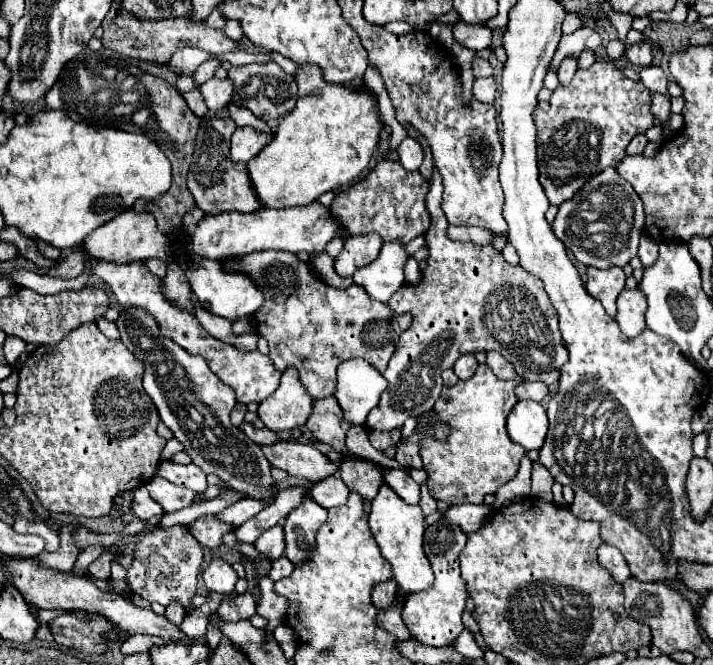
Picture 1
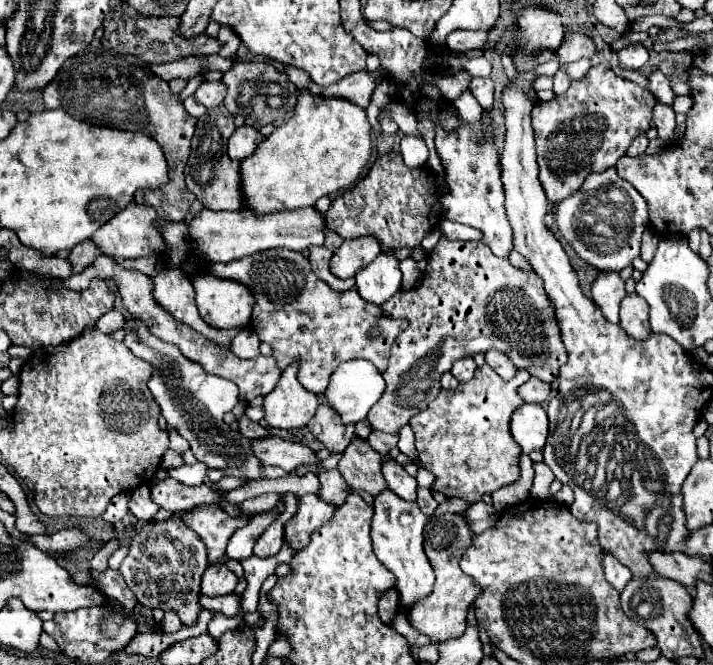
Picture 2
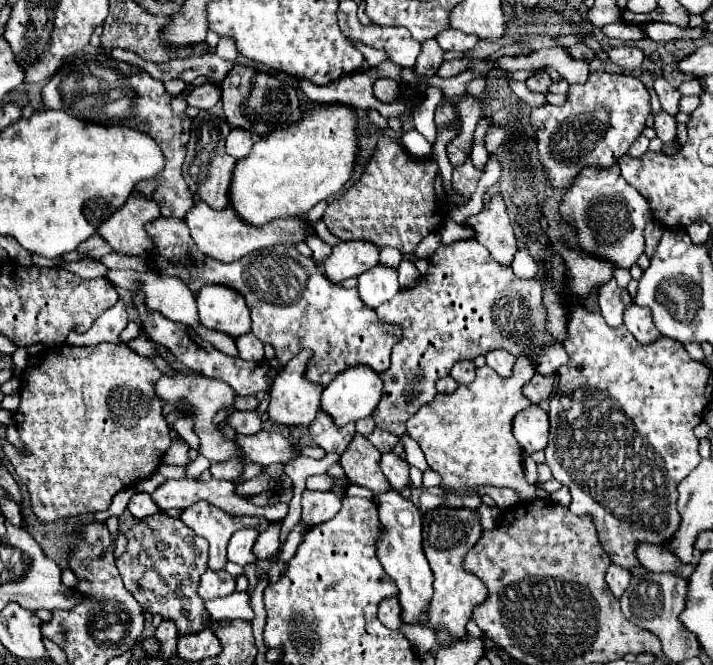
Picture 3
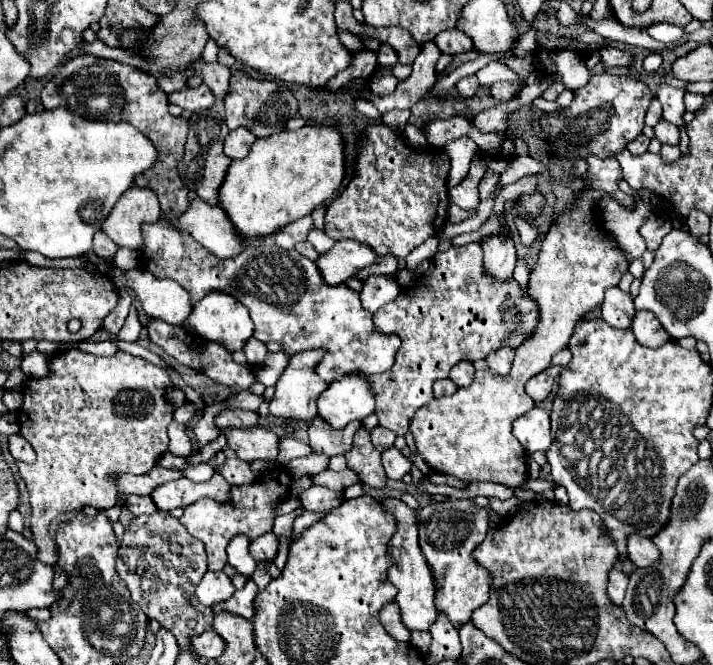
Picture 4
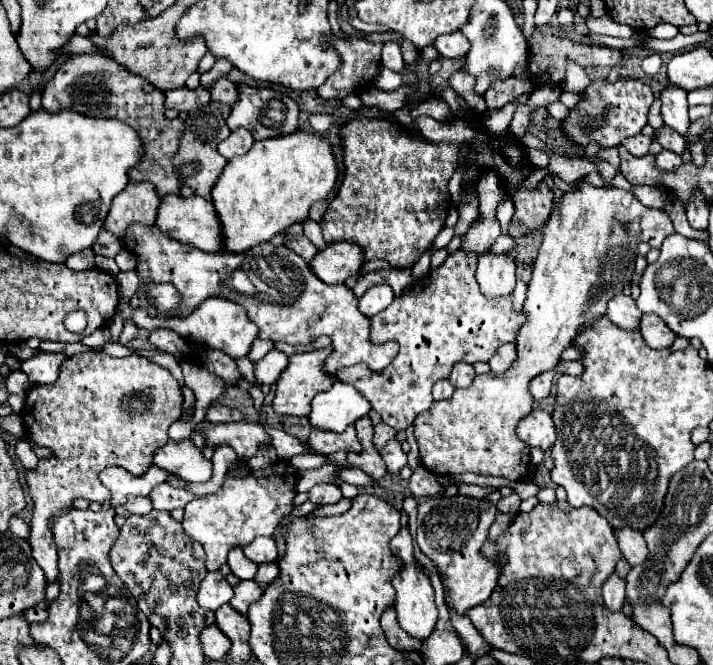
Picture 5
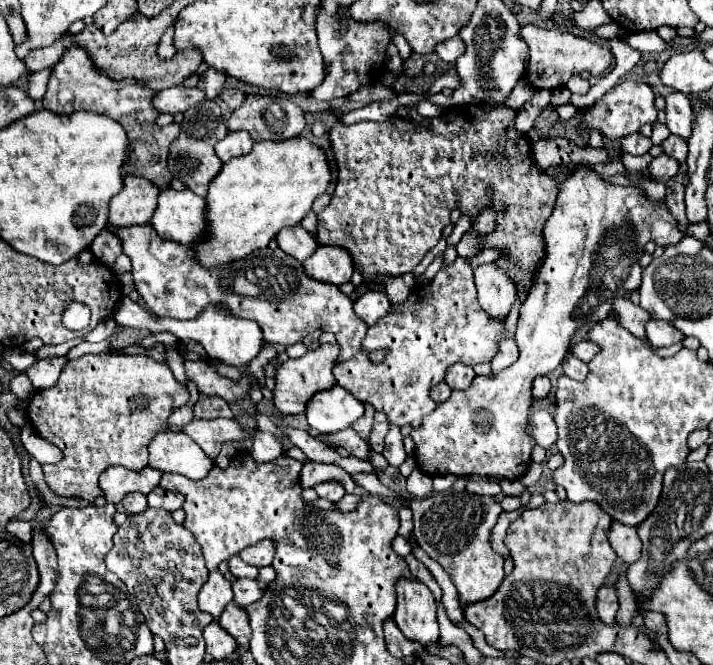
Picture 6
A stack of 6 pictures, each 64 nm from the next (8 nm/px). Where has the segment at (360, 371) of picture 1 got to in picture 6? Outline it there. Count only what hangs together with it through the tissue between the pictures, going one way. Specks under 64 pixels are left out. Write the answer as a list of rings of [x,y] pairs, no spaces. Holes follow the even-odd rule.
[[[338,384],[330,390],[316,392],[306,404],[308,424],[322,434],[334,434],[346,430],[362,414],[364,404]]]

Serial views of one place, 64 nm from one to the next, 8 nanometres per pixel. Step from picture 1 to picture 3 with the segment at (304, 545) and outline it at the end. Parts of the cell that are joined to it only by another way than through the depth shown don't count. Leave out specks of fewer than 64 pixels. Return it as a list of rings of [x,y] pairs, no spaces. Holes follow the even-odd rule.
[[[304,490],[302,494],[302,520],[306,526],[322,524],[338,514],[342,506],[342,496],[338,492]]]

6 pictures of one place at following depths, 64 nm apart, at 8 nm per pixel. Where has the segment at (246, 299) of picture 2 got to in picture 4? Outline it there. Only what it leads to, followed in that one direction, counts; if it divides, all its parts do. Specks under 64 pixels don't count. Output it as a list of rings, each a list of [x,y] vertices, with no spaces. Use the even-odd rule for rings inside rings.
[[[210,292],[208,296],[204,296],[190,312],[188,320],[182,324],[182,328],[186,332],[194,332],[200,338],[208,340],[208,342],[216,342],[220,346],[224,346],[228,352],[236,352],[242,350],[244,344],[252,338],[254,328],[252,328],[252,320],[248,316],[248,310],[232,296],[226,296],[222,292]]]

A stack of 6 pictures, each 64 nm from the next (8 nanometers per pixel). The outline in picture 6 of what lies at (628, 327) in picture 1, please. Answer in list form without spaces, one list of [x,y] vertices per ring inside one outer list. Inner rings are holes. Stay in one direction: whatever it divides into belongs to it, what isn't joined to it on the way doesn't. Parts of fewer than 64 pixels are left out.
[[[652,318],[648,324],[646,324],[646,332],[648,332],[648,342],[654,346],[654,348],[660,348],[660,346],[672,346],[672,344],[678,344],[682,342],[686,336],[676,330],[672,324],[668,324],[666,320],[656,320]]]

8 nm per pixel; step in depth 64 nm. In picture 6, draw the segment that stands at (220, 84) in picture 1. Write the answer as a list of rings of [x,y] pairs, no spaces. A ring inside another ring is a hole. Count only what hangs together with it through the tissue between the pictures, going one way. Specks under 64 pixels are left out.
[[[176,86],[176,88],[166,88],[156,94],[156,100],[152,100],[152,106],[160,114],[182,114],[190,106],[206,100],[206,94],[198,88],[186,88],[186,86]]]

